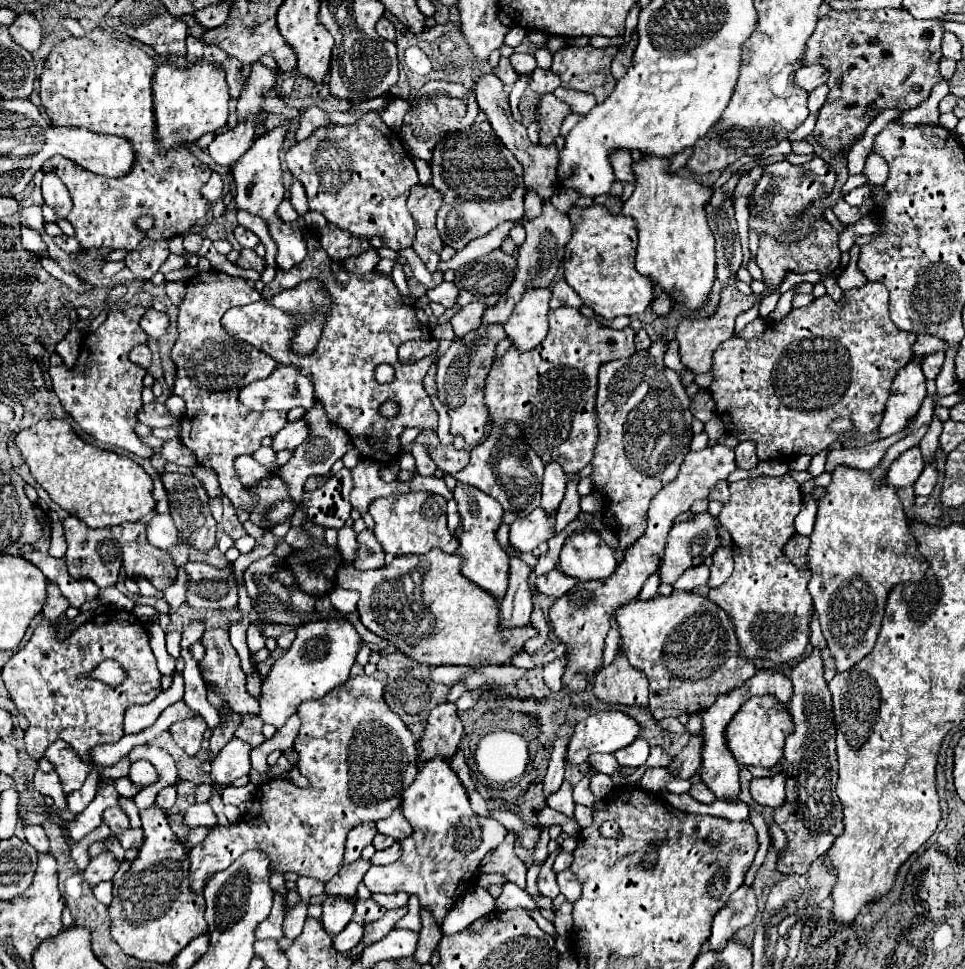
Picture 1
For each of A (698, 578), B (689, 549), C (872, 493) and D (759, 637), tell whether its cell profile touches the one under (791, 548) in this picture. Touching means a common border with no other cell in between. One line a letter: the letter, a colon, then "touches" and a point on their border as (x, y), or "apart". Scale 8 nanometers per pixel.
A: apart
B: apart
C: touches (807, 554)
D: touches (789, 558)

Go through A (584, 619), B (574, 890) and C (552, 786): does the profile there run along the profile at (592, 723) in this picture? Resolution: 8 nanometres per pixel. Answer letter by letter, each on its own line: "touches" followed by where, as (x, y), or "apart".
A: apart
B: apart
C: touches (565, 751)

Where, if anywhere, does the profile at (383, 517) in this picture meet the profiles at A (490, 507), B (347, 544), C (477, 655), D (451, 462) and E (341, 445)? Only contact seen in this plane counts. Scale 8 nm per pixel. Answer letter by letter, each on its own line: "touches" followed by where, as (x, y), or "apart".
A: touches (458, 542)
B: apart
C: touches (427, 552)
D: apart
E: apart

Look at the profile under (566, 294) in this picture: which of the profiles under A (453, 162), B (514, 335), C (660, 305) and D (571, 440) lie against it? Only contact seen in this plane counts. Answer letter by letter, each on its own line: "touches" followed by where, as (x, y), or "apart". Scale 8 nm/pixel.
A: apart
B: touches (550, 298)
C: apart
D: touches (566, 306)

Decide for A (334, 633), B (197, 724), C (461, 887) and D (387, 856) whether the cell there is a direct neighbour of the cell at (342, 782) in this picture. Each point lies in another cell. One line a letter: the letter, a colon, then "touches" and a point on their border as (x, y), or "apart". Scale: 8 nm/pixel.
A: touches (320, 696)
B: apart
C: touches (410, 784)
D: apart

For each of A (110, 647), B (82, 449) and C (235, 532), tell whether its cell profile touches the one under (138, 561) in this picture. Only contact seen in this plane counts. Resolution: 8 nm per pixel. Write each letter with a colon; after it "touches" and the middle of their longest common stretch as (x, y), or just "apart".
A: apart
B: touches (124, 522)
C: apart

